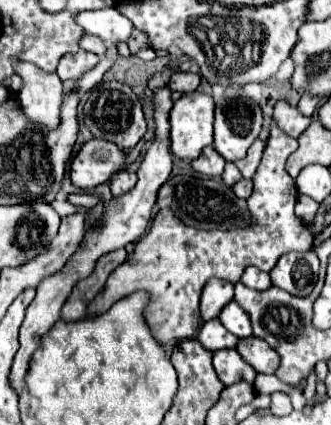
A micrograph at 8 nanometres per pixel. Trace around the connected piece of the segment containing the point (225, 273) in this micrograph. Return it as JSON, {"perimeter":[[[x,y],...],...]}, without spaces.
{"perimeter":[[[272,123],[270,137],[268,137],[266,149],[264,149],[264,157],[260,161],[258,173],[252,177],[252,181],[254,181],[252,195],[246,199],[248,211],[252,217],[248,227],[238,227],[238,229],[228,229],[228,231],[200,231],[200,229],[182,225],[182,221],[170,217],[166,209],[158,211],[148,233],[136,243],[134,253],[108,277],[102,293],[88,307],[88,315],[100,315],[100,313],[108,311],[110,305],[116,303],[118,299],[122,299],[134,291],[146,289],[150,293],[150,305],[144,309],[144,315],[146,315],[146,323],[148,323],[152,335],[156,337],[156,341],[160,345],[164,345],[172,339],[194,337],[196,329],[200,327],[200,293],[208,279],[218,277],[218,279],[226,279],[230,283],[238,283],[240,275],[244,273],[244,269],[248,265],[256,265],[262,271],[270,271],[276,265],[276,261],[280,259],[280,255],[284,255],[288,251],[308,251],[312,247],[314,235],[306,229],[304,221],[294,215],[294,205],[296,205],[298,193],[296,193],[294,179],[286,173],[286,161],[296,149],[298,149],[298,141],[288,137],[286,133],[282,133]]]}

